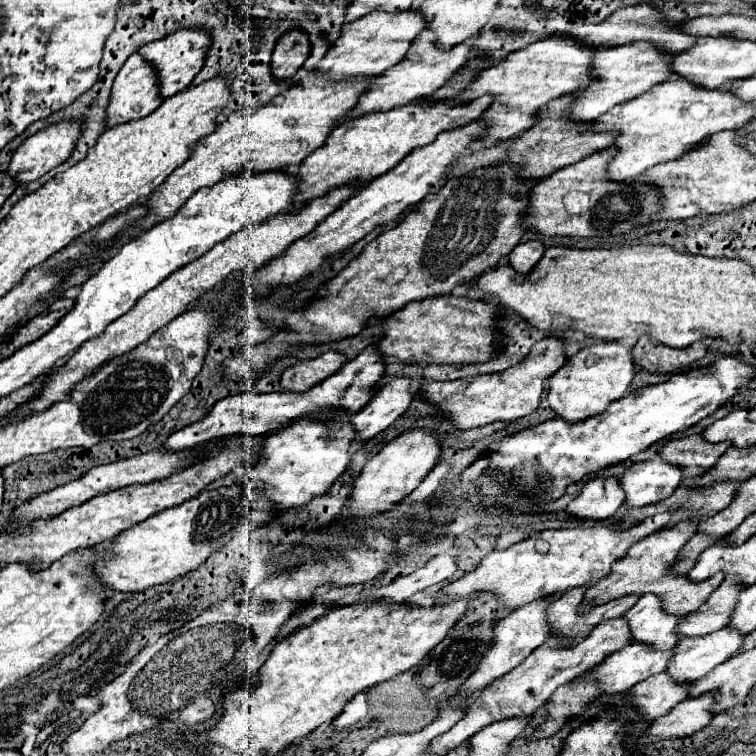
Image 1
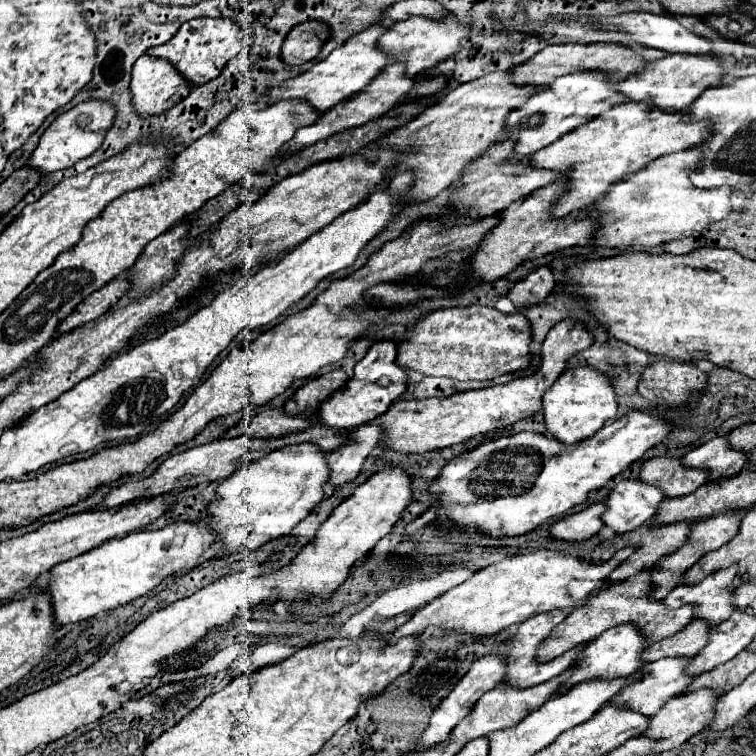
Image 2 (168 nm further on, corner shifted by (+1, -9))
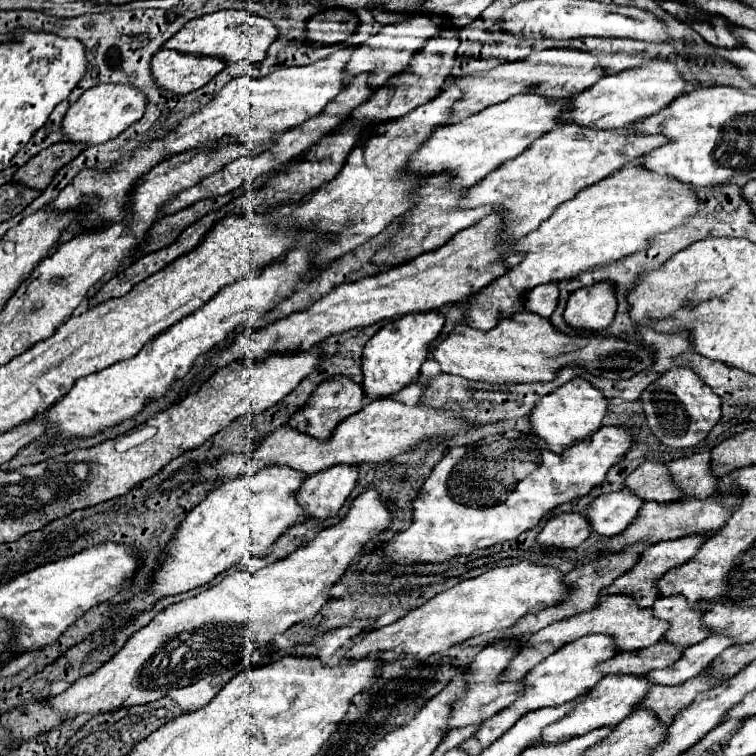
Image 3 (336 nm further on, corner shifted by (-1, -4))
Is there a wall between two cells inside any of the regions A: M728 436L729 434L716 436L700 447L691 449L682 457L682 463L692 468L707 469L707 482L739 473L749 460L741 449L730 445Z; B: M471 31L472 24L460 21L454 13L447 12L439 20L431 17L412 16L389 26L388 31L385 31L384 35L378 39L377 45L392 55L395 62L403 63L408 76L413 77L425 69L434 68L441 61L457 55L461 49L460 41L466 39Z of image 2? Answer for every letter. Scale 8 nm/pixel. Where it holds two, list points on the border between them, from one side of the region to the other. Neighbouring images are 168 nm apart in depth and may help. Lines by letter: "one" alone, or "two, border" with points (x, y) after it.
A: one
B: one

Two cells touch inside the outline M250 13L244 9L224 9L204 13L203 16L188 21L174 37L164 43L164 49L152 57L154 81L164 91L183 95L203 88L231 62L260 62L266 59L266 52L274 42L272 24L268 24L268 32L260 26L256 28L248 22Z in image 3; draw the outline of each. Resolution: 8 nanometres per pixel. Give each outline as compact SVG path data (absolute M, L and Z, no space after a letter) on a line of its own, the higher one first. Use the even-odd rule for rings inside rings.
M224 9L214 13L204 13L203 16L188 21L174 37L164 43L164 48L177 50L184 54L215 56L227 64L239 60L260 62L260 60L266 59L266 52L274 42L272 40L272 24L268 24L268 32L260 26L256 28L248 22L250 13L244 9Z
M164 48L152 57L151 71L160 88L183 95L203 88L226 65L227 62L215 56L184 54Z

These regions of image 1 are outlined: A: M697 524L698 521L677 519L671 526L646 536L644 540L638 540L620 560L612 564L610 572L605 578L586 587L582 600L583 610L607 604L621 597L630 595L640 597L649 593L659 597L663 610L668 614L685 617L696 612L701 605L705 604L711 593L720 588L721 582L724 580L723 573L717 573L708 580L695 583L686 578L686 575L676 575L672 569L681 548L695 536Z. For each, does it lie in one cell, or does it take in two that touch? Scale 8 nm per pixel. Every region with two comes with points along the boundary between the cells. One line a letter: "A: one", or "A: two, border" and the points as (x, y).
A: one

